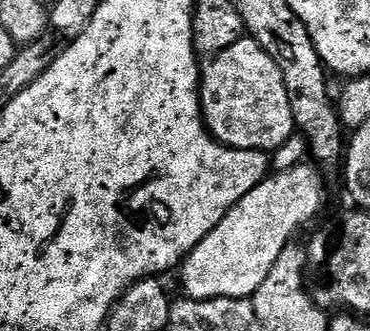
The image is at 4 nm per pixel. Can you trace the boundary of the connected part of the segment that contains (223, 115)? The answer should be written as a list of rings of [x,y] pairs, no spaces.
[[[247,35],[240,38],[226,51],[220,51],[209,58],[210,61],[200,69],[200,92],[202,95],[202,120],[205,121],[211,135],[229,149],[260,149],[273,151],[290,138],[295,132],[294,116],[290,114],[290,99],[288,87],[284,85],[284,75],[280,75],[280,67],[256,43],[253,37]]]

